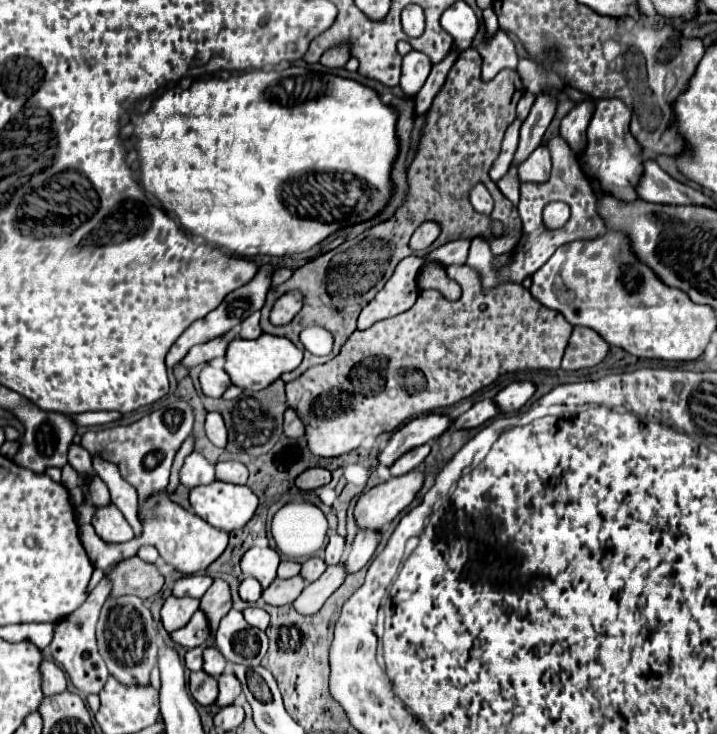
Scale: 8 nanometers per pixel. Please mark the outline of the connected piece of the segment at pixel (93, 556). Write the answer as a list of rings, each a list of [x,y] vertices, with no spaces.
[[[81,525],[79,533],[81,533],[81,541],[85,537],[83,547],[95,567],[107,571],[111,565],[123,561],[123,543],[107,543],[99,539],[93,525]]]

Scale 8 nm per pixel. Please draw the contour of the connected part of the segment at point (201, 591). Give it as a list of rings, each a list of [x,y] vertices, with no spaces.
[[[209,575],[181,577],[173,587],[173,595],[175,597],[197,597],[197,599],[201,599],[205,595],[205,591],[211,587],[211,583],[213,583],[213,579]]]

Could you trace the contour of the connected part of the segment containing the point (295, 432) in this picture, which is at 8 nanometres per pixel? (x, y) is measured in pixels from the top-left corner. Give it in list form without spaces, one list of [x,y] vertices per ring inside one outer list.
[[[287,409],[285,415],[283,415],[283,435],[289,437],[289,439],[297,439],[297,437],[303,437],[305,433],[305,427],[303,427],[303,421],[295,415],[293,409]]]

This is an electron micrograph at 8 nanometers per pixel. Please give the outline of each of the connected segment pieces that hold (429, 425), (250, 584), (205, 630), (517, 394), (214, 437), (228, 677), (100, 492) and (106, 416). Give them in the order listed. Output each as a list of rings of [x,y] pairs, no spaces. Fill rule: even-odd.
[[[423,415],[419,419],[409,421],[407,425],[403,425],[401,429],[397,429],[387,447],[379,453],[379,463],[385,467],[391,467],[401,455],[405,455],[407,451],[437,439],[447,427],[451,425],[451,419],[445,415]]]
[[[247,577],[247,579],[241,583],[241,587],[239,587],[239,595],[241,595],[243,601],[255,603],[255,601],[259,601],[261,593],[263,593],[263,589],[261,589],[259,581],[257,581],[257,579],[251,579],[251,577]]]
[[[197,611],[191,617],[191,621],[185,627],[173,631],[171,637],[173,637],[175,643],[179,643],[179,645],[183,645],[187,649],[193,649],[193,647],[203,645],[211,637],[211,629],[209,629],[209,623],[207,623],[207,615],[203,615],[203,611]]]
[[[523,381],[523,383],[511,383],[507,385],[505,389],[501,389],[497,395],[495,395],[495,403],[499,407],[501,413],[513,413],[513,411],[519,411],[529,399],[531,395],[535,393],[535,385],[529,383],[529,381]]]
[[[207,413],[205,417],[205,433],[209,441],[217,447],[225,447],[227,443],[227,429],[223,423],[223,417],[219,413]]]
[[[223,673],[219,677],[219,697],[217,697],[217,705],[225,707],[231,705],[237,697],[241,695],[241,683],[233,673]]]
[[[93,475],[93,477],[91,477],[91,481],[89,481],[89,495],[91,503],[97,505],[97,507],[107,505],[107,503],[111,502],[109,489],[107,489],[107,485],[101,481],[99,475]]]
[[[97,411],[97,413],[77,413],[77,415],[69,415],[73,419],[75,425],[103,425],[103,423],[111,423],[117,421],[121,417],[121,413],[117,411]]]

